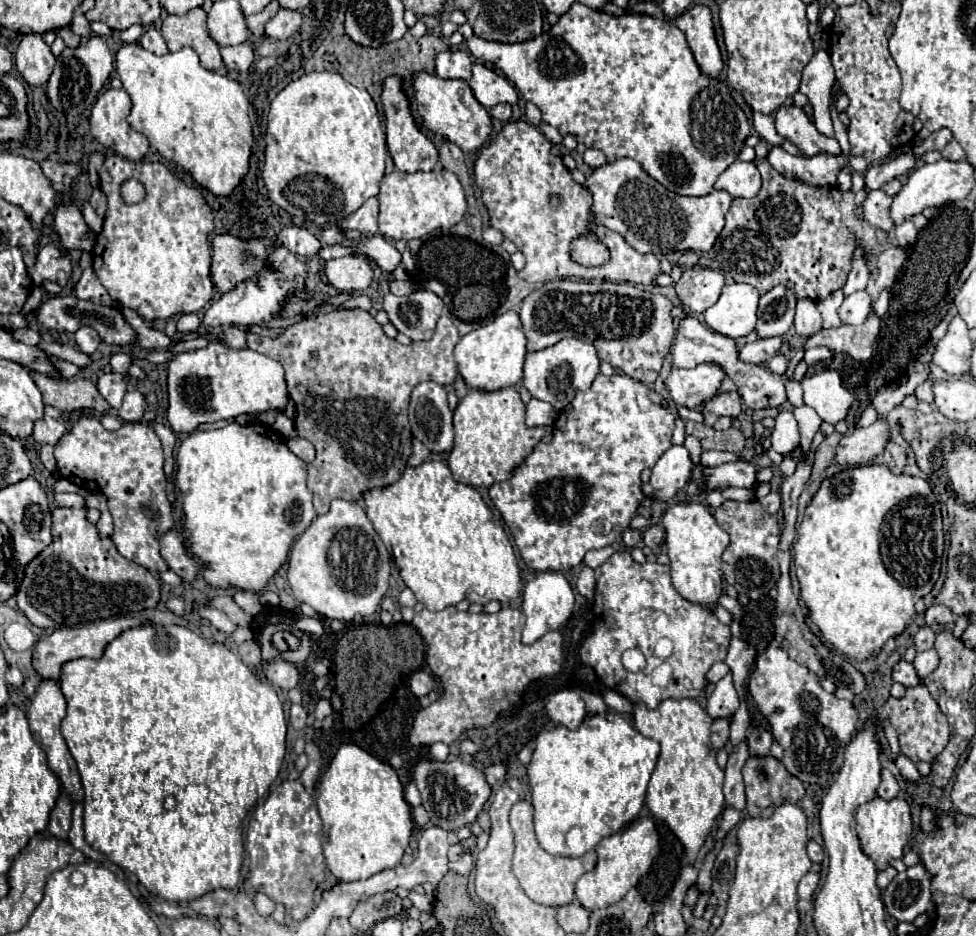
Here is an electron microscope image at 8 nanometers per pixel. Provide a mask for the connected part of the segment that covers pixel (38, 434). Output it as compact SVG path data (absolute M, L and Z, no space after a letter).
M46 406L44 418L36 422L32 436L34 436L34 440L36 440L38 444L56 446L56 442L62 438L64 432L66 432L66 426L64 426L62 414L60 414L56 408Z

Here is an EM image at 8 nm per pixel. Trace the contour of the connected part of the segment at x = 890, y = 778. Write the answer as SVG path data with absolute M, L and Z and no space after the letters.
M882 768L882 776L880 778L882 778L882 782L878 786L878 796L886 798L886 800L896 798L896 794L900 792L900 786L898 786L898 780L894 778L894 774L888 768Z

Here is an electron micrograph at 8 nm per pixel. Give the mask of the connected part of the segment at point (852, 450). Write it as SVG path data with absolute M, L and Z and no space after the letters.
M880 418L868 428L856 428L852 434L842 436L836 450L836 462L842 466L864 466L882 454L888 442L890 424L886 418Z

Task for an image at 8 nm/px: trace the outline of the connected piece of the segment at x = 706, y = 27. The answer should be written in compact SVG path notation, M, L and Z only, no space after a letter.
M704 4L690 6L684 14L672 18L672 24L684 30L688 38L688 46L700 64L702 72L708 76L718 76L722 70L722 56L716 44L714 26L712 26L712 12Z

